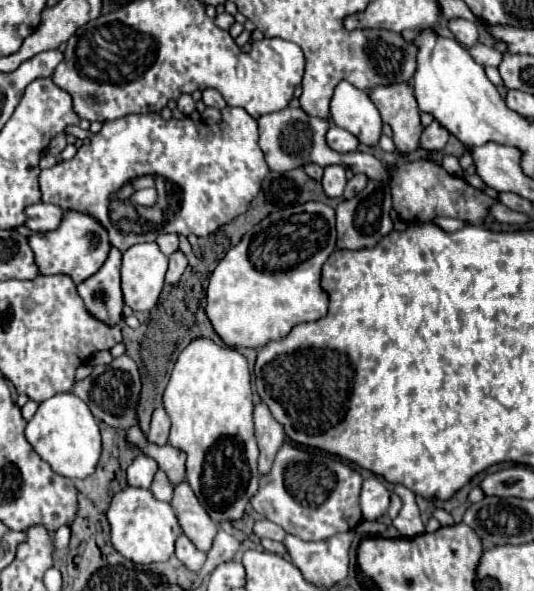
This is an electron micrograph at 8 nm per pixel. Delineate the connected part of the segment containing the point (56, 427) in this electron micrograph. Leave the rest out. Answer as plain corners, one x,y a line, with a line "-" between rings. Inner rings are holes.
59,393
43,401
25,427
25,437
51,469
69,479
85,479
93,473
101,455
101,433
97,419
89,413
85,401
73,393

